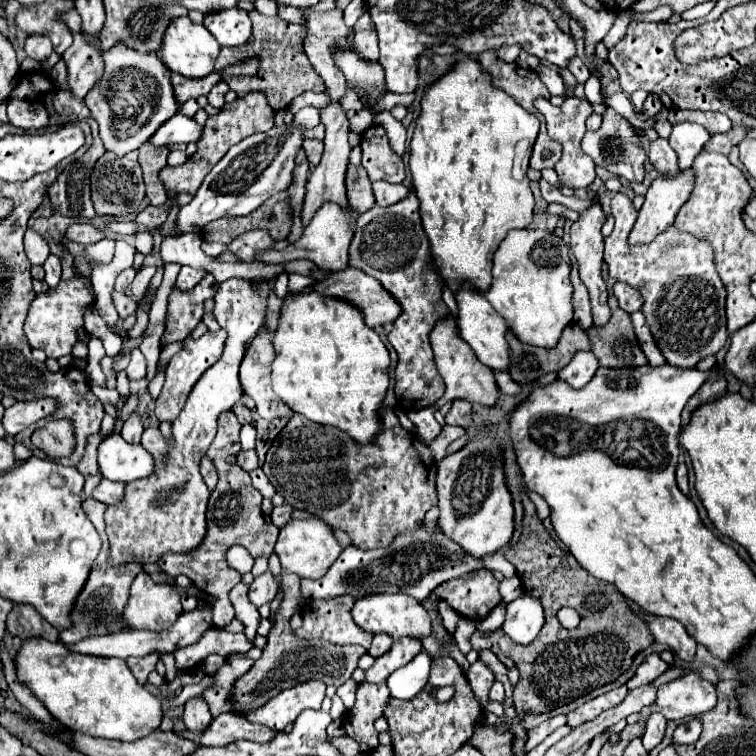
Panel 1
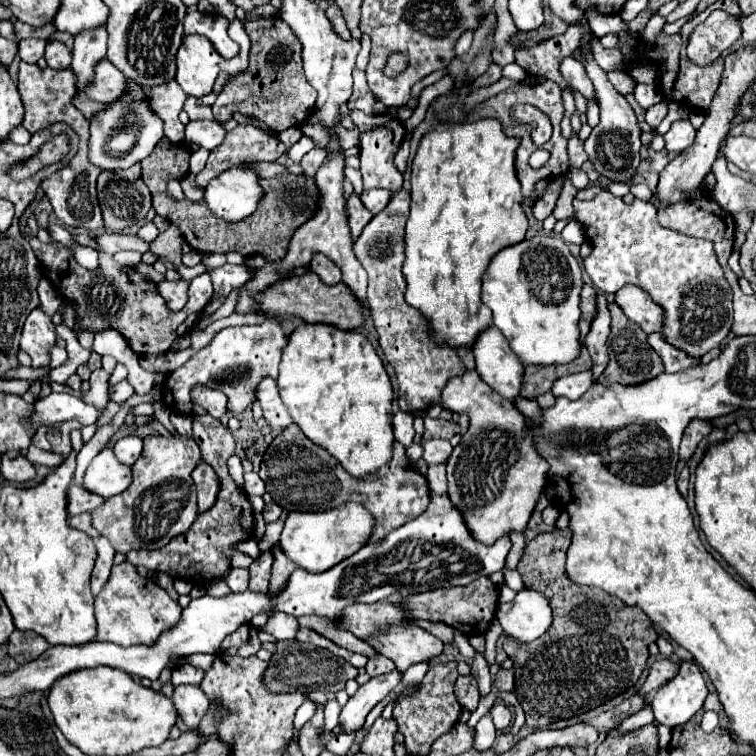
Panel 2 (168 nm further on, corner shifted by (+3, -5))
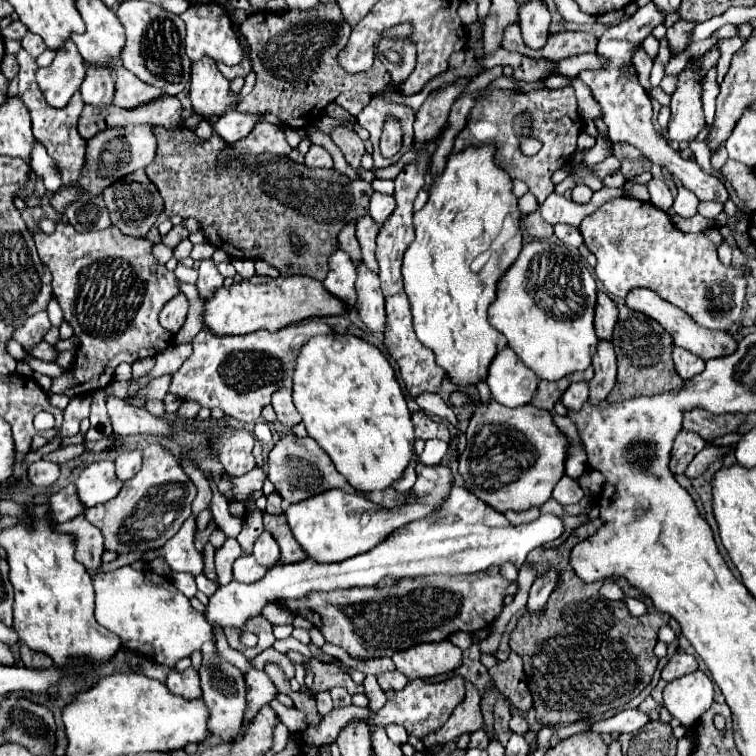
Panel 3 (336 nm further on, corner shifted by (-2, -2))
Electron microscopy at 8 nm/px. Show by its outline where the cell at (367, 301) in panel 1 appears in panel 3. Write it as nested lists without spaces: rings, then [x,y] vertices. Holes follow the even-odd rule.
[[[260,277],[242,279],[240,283],[232,283],[230,287],[218,287],[210,297],[204,299],[204,325],[210,333],[224,335],[246,335],[260,329],[278,331],[292,323],[300,323],[312,317],[328,317],[346,313],[346,305],[330,295],[324,285],[312,277]]]

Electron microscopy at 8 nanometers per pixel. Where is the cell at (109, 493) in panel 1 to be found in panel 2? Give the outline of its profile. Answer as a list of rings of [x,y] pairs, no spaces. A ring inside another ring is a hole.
[[[71,486],[67,502],[69,502],[69,514],[75,516],[81,512],[99,508],[105,502],[105,498],[93,494],[93,492],[85,492],[85,488],[81,488],[81,486]]]

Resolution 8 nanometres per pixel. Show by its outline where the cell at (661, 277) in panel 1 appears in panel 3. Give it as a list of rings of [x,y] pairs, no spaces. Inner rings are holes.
[[[616,197],[598,207],[592,215],[584,217],[580,223],[580,231],[584,235],[586,247],[596,255],[598,263],[594,267],[596,277],[604,285],[604,291],[612,297],[624,299],[630,289],[646,287],[664,297],[668,303],[686,311],[698,325],[706,329],[722,329],[728,331],[732,323],[740,317],[744,307],[744,295],[748,281],[742,277],[744,267],[726,267],[718,255],[716,245],[702,233],[682,233],[676,229],[668,213],[654,207],[652,203],[644,203],[632,197]]]

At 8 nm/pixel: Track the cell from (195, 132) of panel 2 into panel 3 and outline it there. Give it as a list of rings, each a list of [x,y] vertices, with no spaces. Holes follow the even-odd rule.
[[[234,109],[234,111],[226,113],[224,117],[220,117],[214,123],[214,129],[226,143],[236,143],[254,129],[254,125],[260,121],[260,117],[262,117],[260,113],[254,115],[254,113],[242,113],[242,111]]]

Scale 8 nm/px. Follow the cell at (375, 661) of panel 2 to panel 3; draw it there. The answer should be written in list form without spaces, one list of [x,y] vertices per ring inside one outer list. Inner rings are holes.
[[[392,671],[392,673],[378,675],[378,683],[384,691],[400,691],[410,683],[410,679],[406,675],[402,675],[400,671]]]

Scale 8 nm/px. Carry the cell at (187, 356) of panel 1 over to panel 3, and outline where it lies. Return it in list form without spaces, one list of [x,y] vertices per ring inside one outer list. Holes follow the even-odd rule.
[[[320,319],[288,325],[280,331],[254,331],[236,337],[216,337],[208,329],[202,329],[192,341],[192,355],[172,375],[170,393],[182,401],[194,399],[202,407],[220,407],[226,415],[256,423],[262,409],[270,403],[270,397],[278,389],[292,389],[294,361],[298,349],[314,335],[332,335],[332,327]]]

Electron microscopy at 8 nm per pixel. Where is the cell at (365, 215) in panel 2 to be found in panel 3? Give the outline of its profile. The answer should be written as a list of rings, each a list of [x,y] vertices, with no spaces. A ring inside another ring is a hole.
[[[362,217],[356,225],[356,239],[362,247],[362,257],[364,257],[364,265],[378,273],[378,261],[376,261],[376,237],[378,237],[378,229],[380,225],[370,217]]]

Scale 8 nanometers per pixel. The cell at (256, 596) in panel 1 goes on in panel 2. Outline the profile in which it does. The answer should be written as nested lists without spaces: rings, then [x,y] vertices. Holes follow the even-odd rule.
[[[261,552],[261,558],[255,560],[249,566],[251,572],[251,582],[249,582],[249,590],[253,592],[267,592],[269,590],[269,578],[271,578],[271,564],[273,564],[273,554]]]

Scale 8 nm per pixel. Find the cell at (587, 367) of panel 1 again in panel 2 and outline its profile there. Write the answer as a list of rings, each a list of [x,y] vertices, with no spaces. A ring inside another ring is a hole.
[[[581,372],[581,374],[573,374],[573,376],[563,376],[563,378],[559,378],[559,380],[553,384],[551,392],[553,392],[555,396],[565,396],[565,398],[569,398],[569,400],[577,400],[577,398],[581,398],[581,396],[587,392],[587,388],[589,388],[591,384],[593,384],[591,372]]]

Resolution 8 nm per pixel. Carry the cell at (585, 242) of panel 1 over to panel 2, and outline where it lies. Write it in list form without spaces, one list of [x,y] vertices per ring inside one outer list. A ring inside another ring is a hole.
[[[597,296],[597,312],[593,316],[593,322],[591,322],[591,330],[589,334],[585,336],[585,346],[593,358],[593,378],[597,380],[599,374],[605,370],[607,362],[609,362],[609,356],[607,356],[607,346],[605,346],[605,340],[609,336],[609,324],[611,324],[611,314],[609,314],[609,308],[607,308],[607,300],[605,296]]]

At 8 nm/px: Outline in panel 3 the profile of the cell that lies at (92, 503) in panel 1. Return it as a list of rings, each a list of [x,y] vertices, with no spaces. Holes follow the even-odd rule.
[[[82,513],[78,517],[62,523],[62,525],[54,525],[54,531],[74,537],[74,547],[76,547],[74,557],[86,569],[96,571],[100,567],[100,563],[102,563],[100,555],[104,551],[104,537],[102,537],[100,529],[96,529],[94,525],[90,525],[84,519]]]

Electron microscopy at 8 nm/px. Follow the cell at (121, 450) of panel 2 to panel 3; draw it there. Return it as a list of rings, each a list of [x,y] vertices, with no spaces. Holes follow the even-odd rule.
[[[138,449],[120,451],[120,455],[116,457],[114,463],[116,463],[116,475],[118,475],[118,479],[120,481],[128,481],[142,467],[142,451],[138,451]]]

